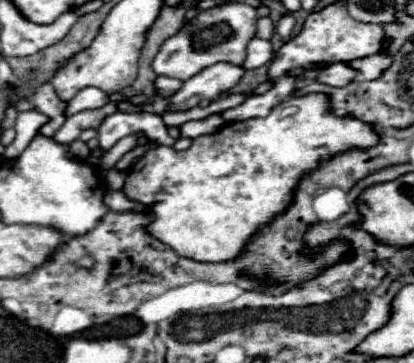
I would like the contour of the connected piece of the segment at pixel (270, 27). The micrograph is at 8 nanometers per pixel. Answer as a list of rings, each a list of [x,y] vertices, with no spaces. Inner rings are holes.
[[[266,16],[266,18],[258,18],[258,32],[256,36],[262,40],[270,40],[274,34],[274,22]]]

